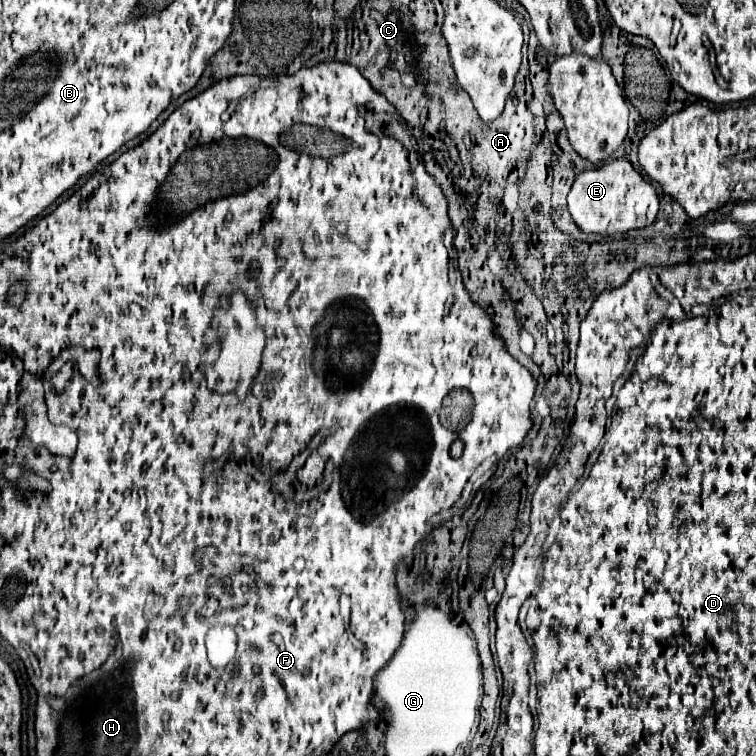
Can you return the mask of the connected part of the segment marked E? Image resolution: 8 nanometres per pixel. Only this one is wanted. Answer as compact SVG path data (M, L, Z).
M608 159L594 169L582 171L570 187L568 211L584 233L614 235L630 229L642 229L654 223L660 201L650 185L628 159Z

